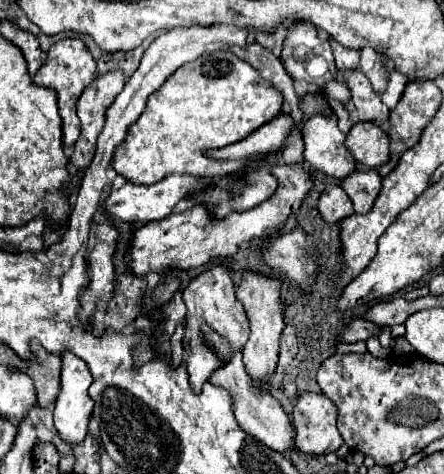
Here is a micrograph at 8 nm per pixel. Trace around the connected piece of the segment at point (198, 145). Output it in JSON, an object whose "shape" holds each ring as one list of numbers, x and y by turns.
{"shape":[[213,52,205,54,189,64,177,68,165,84,153,92,147,100,145,112,127,128,125,140,115,148,113,168,125,180,133,184,155,184,171,174,189,174,199,178,223,178,227,174,235,174,241,168,241,162,215,162,203,154,209,148,223,148,233,142,247,138,259,126,267,124,281,112,281,92,273,88,267,80,263,80,249,64,239,60,231,52]]}

